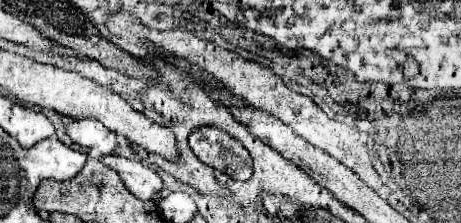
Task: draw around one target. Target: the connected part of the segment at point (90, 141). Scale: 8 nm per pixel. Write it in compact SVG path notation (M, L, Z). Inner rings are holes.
M61 116L65 126L67 126L67 134L73 140L73 144L79 144L81 148L97 148L103 154L109 154L115 148L115 134L105 128L99 120L93 118L69 118L69 116Z

